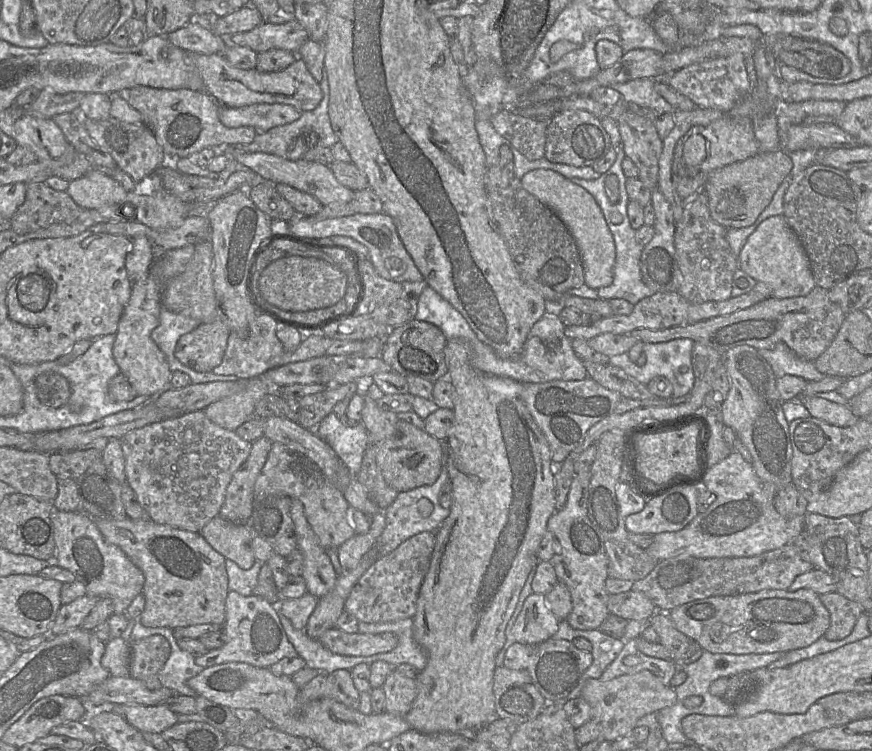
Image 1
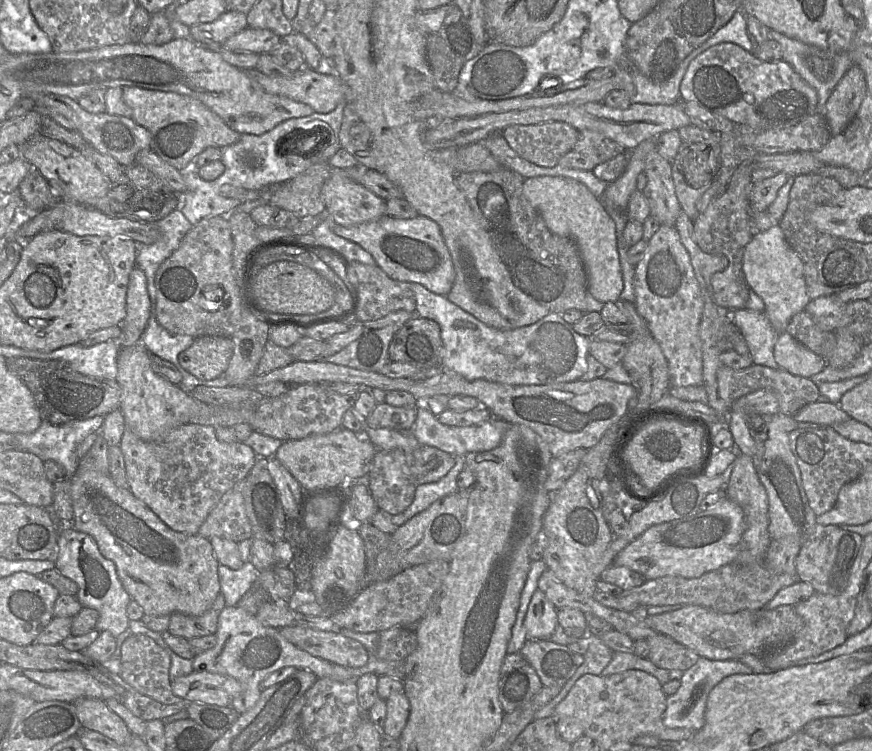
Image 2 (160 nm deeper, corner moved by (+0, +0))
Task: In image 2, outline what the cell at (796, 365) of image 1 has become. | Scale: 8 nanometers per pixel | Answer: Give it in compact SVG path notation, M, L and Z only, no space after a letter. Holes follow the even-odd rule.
M748 308L729 310L731 321L745 338L753 364L781 369L774 359L774 346L779 333L772 327L764 311Z

